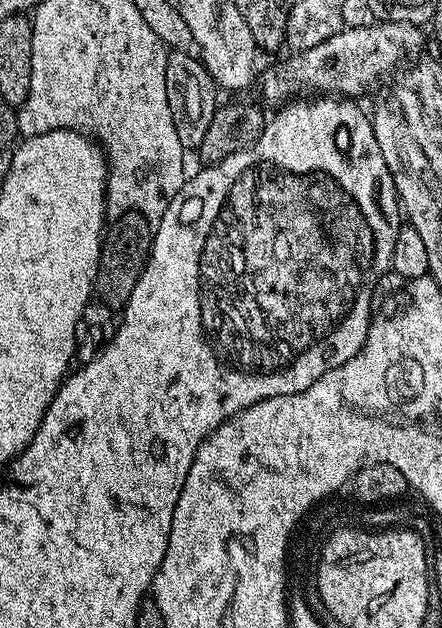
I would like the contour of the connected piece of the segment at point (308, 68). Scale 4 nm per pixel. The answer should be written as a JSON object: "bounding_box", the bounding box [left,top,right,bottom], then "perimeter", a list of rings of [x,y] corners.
{"bounding_box":[264,20,424,98],"perimeter":[[[386,20],[383,22],[371,22],[364,24],[361,28],[345,26],[339,32],[335,32],[326,42],[322,42],[313,48],[303,49],[293,60],[280,64],[276,68],[276,76],[268,76],[264,80],[264,92],[268,96],[288,96],[291,92],[304,94],[307,88],[313,88],[313,93],[323,94],[328,98],[360,98],[360,95],[375,82],[379,76],[387,74],[391,68],[396,68],[407,56],[412,56],[424,44],[424,36],[419,27],[406,22],[394,22]]]}

